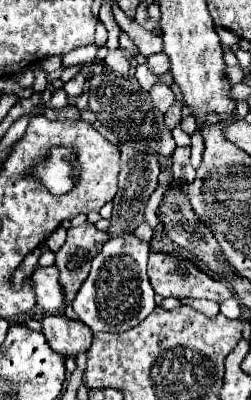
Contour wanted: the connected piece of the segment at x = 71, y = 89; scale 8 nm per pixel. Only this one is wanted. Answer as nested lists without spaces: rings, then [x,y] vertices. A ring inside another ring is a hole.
[[[76,74],[70,82],[66,82],[66,84],[64,84],[66,94],[68,94],[68,96],[80,96],[80,94],[82,94],[82,90],[84,90],[84,82],[86,82],[84,74]]]

